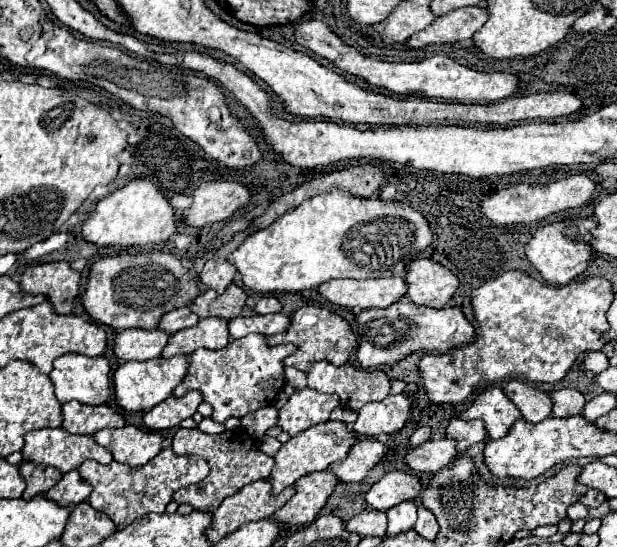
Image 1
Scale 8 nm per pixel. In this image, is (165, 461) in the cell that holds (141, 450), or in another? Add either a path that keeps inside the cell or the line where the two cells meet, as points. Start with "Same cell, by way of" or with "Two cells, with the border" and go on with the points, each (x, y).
Two cells, with the border (113, 461), (128, 464), (128, 466), (133, 466), (134, 468), (140, 468), (140, 466), (144, 466), (152, 458), (155, 458), (165, 445)

